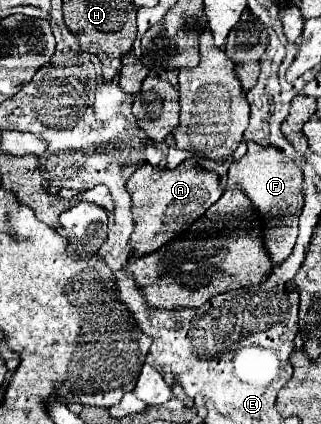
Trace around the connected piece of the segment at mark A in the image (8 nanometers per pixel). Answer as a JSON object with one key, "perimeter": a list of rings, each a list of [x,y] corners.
{"perimeter":[[[184,160],[174,170],[160,170],[150,164],[142,164],[126,182],[126,190],[132,196],[132,218],[138,232],[130,238],[132,256],[152,254],[180,232],[188,230],[220,196],[222,186],[216,174],[198,170],[194,160]]]}

